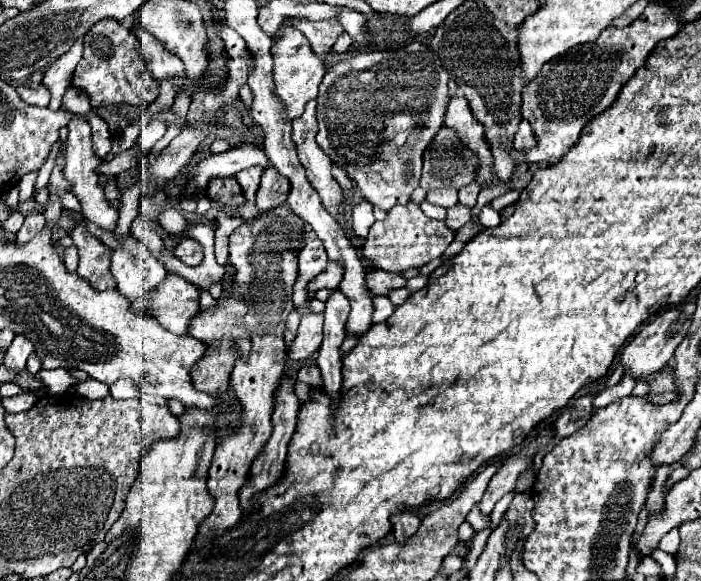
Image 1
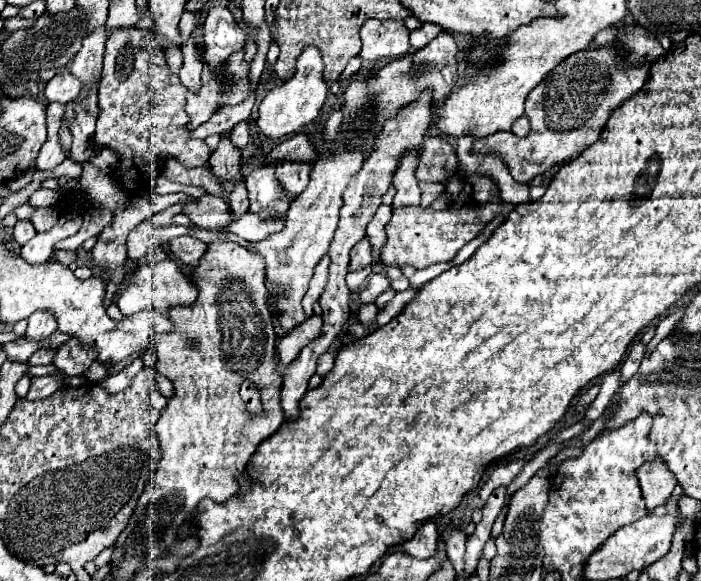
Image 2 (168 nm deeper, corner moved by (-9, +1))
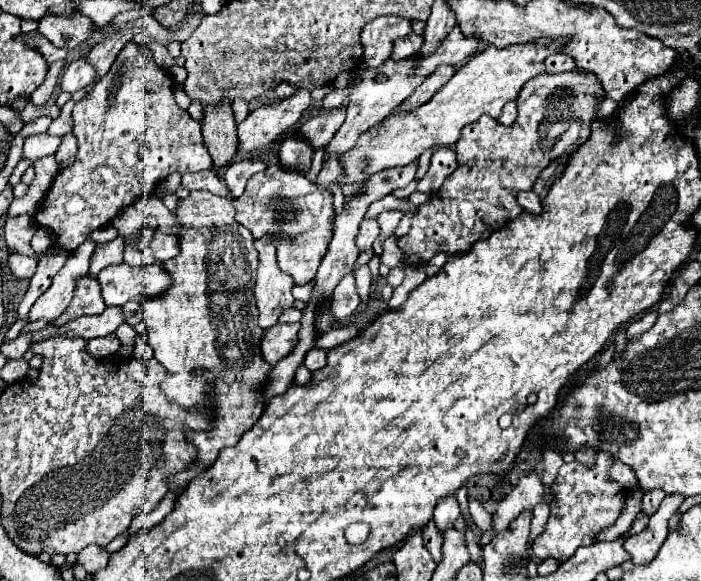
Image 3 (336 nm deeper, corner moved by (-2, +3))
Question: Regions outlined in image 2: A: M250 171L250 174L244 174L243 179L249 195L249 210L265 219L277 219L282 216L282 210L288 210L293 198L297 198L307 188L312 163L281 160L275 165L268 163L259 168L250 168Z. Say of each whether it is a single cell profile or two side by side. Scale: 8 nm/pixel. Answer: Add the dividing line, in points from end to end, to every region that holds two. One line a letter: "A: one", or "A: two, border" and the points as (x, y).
A: two, border (275, 165), (275, 177), (280, 187), (292, 199)

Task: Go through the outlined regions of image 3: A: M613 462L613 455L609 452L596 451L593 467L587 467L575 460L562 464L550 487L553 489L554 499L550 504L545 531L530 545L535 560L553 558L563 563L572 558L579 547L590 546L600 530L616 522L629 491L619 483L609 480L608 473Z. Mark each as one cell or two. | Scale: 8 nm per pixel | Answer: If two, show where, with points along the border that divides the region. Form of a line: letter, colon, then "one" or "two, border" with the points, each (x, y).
A: one

